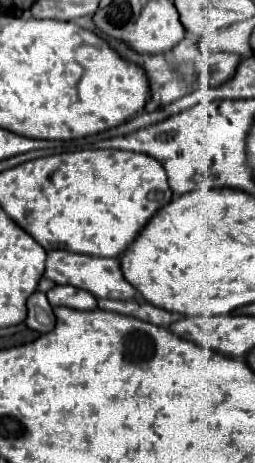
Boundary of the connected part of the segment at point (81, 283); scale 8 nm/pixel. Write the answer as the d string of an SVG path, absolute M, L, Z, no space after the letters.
M49 251L47 257L49 259L43 277L53 281L55 285L73 285L77 289L89 291L95 299L131 299L135 295L135 289L125 281L117 259L91 257L91 255L67 253L67 251Z

